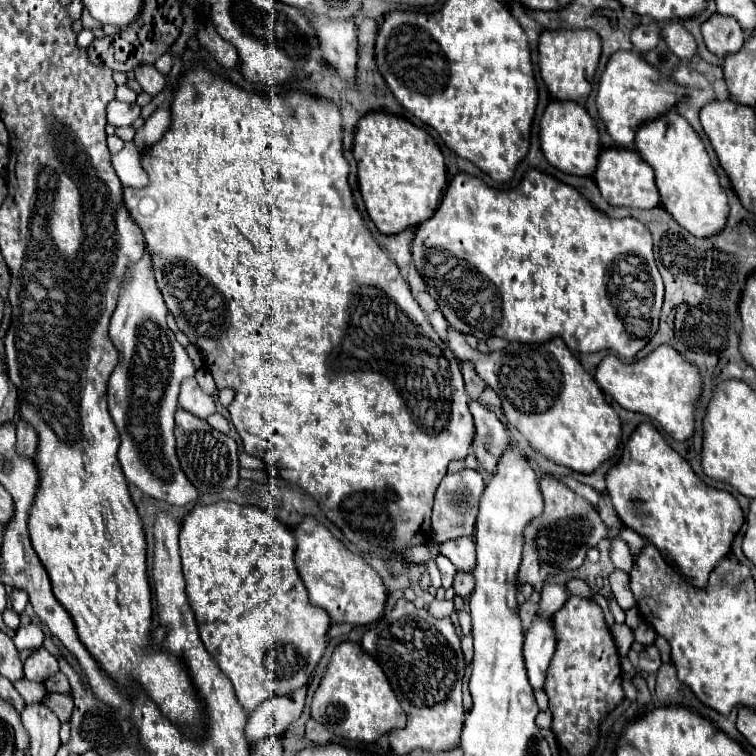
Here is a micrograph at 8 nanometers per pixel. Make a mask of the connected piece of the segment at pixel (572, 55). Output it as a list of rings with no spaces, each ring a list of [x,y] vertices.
[[[543,31],[539,39],[539,67],[541,77],[547,83],[553,99],[557,101],[585,101],[591,93],[591,81],[595,77],[601,57],[601,43],[595,31]]]

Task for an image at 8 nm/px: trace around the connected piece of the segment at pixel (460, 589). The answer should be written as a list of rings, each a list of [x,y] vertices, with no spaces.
[[[459,571],[459,573],[455,575],[453,589],[455,589],[455,593],[457,593],[461,599],[469,597],[471,591],[473,591],[473,579],[471,579],[471,573],[463,573],[463,571]]]

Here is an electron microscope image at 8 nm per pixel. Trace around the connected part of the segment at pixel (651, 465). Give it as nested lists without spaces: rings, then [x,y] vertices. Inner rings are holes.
[[[641,423],[633,431],[621,461],[605,481],[623,525],[659,547],[693,587],[705,587],[709,573],[731,553],[731,543],[743,527],[743,511],[735,497],[705,485],[651,423]]]

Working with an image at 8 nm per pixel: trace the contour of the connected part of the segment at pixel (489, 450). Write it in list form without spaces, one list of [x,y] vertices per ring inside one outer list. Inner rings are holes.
[[[471,401],[469,411],[471,411],[471,415],[475,419],[475,427],[477,427],[471,451],[475,453],[479,465],[493,473],[497,469],[497,463],[499,463],[503,451],[507,449],[509,431],[497,419],[497,415],[493,411],[489,411],[487,407],[483,407],[479,401]]]

